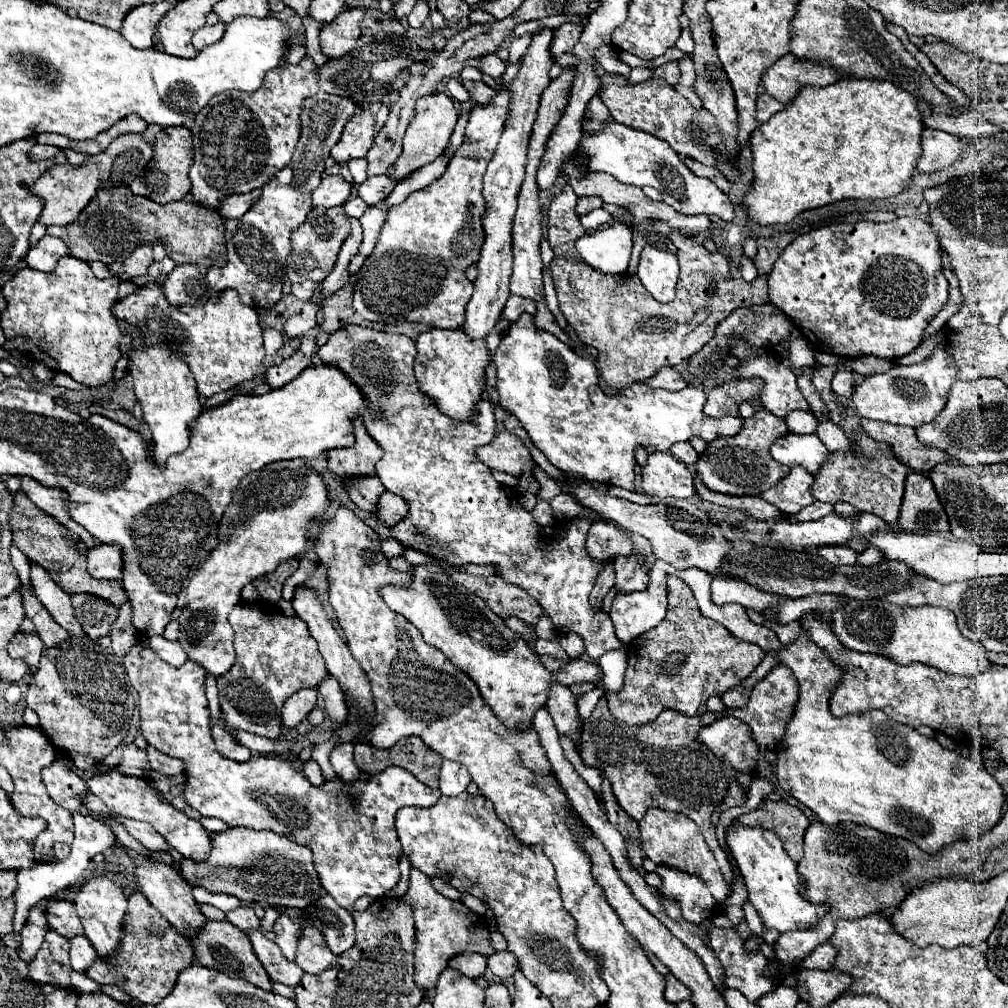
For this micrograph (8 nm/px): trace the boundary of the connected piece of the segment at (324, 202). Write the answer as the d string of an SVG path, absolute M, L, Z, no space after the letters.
M324 175L320 187L312 193L312 201L314 205L330 209L344 205L350 199L350 193L352 193L352 185L346 183L342 175Z

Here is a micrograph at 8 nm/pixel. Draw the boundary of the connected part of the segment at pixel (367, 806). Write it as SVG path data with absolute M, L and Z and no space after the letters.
M146 641L132 647L132 651L122 659L126 673L140 695L140 729L148 741L148 745L158 751L184 759L186 763L186 803L200 811L206 817L216 817L226 821L230 827L246 827L254 831L274 831L286 835L290 841L298 845L308 845L314 853L316 871L322 887L340 903L344 909L352 909L354 901L362 895L382 897L390 889L394 889L400 881L398 859L402 855L402 845L394 829L396 811L404 805L430 807L440 799L440 789L426 787L420 783L410 771L402 767L388 767L382 773L372 775L366 781L344 781L340 777L326 779L324 785L314 787L302 773L298 773L288 761L278 759L274 755L254 755L246 763L236 763L232 759L224 759L214 743L210 731L210 709L204 691L206 669L194 661L186 661L182 667L172 667L162 661Z

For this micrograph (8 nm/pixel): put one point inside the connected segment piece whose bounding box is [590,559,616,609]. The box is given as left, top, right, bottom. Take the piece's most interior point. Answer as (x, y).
(605, 582)

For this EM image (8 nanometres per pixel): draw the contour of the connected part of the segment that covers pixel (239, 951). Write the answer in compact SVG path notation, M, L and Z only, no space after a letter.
M208 919L204 929L200 929L198 933L192 933L192 937L188 937L188 939L192 943L196 963L200 963L208 969L216 969L228 977L242 977L242 979L250 981L252 985L258 985L260 989L270 991L270 977L264 971L258 957L254 955L248 935L244 931L236 929L234 925L230 925L226 919L224 921L210 921Z

